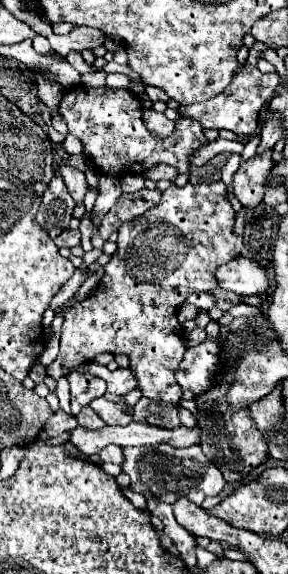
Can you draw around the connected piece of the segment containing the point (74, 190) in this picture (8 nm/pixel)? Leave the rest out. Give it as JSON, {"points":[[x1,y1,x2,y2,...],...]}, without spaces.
{"points":[[58,144,58,146,54,148,52,156,54,156,54,174,62,176,62,180,64,180,64,184,66,184,70,196,72,196,76,202,82,202,82,200,84,200,84,192,86,192,86,188,88,188,84,174,82,174,80,170,76,170,76,168,72,168,72,166,66,164,66,160,70,158,70,154,62,148,62,144]]}

